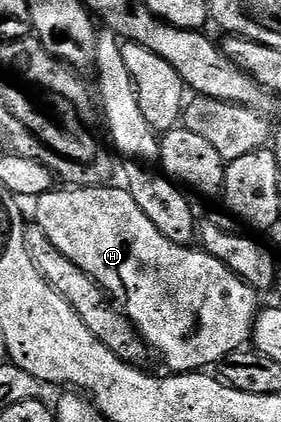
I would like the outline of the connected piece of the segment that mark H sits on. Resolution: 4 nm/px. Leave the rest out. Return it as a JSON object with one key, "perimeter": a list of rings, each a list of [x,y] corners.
{"perimeter":[[[59,187],[53,188],[51,191],[43,193],[35,198],[36,217],[34,224],[44,233],[45,239],[50,242],[56,250],[60,252],[66,259],[70,259],[70,263],[74,263],[86,275],[94,278],[97,285],[104,290],[105,294],[122,310],[125,317],[131,321],[136,328],[136,332],[140,334],[145,346],[149,350],[152,349],[156,353],[160,353],[160,357],[169,365],[173,374],[195,373],[197,371],[207,370],[207,365],[212,367],[219,366],[220,362],[231,358],[243,345],[249,344],[252,336],[252,324],[256,322],[256,314],[258,312],[258,304],[256,305],[257,290],[251,289],[236,273],[229,271],[223,263],[218,259],[214,259],[208,253],[197,251],[192,247],[181,247],[172,245],[162,235],[154,223],[150,223],[150,219],[146,219],[146,215],[142,215],[142,207],[138,207],[138,203],[134,203],[134,199],[128,194],[127,188],[112,189],[113,187]]]}

